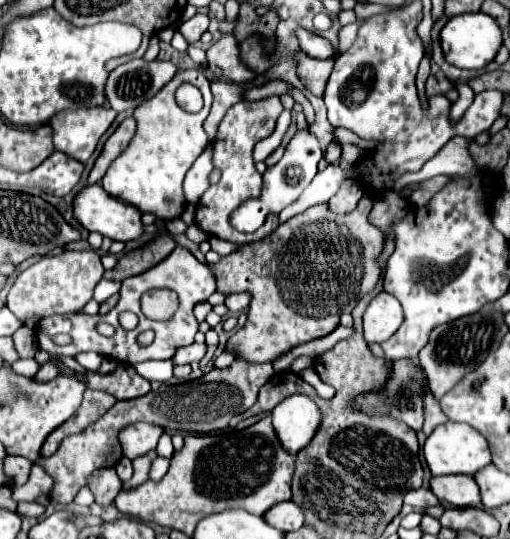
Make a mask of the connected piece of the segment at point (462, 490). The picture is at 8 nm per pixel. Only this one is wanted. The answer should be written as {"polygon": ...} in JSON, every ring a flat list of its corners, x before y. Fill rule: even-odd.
{"polygon":[[442,475,432,477,432,493,438,497,440,505,450,507,480,507,480,489,470,475]]}

